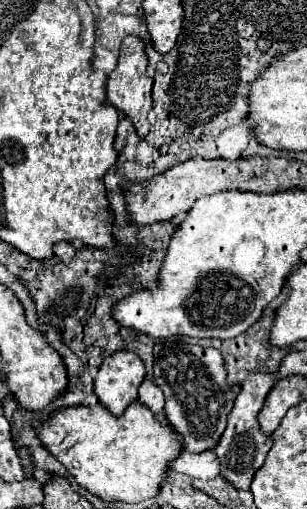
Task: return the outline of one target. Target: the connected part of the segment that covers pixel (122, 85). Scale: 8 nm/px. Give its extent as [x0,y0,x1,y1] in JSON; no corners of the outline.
[105,35,153,137]

